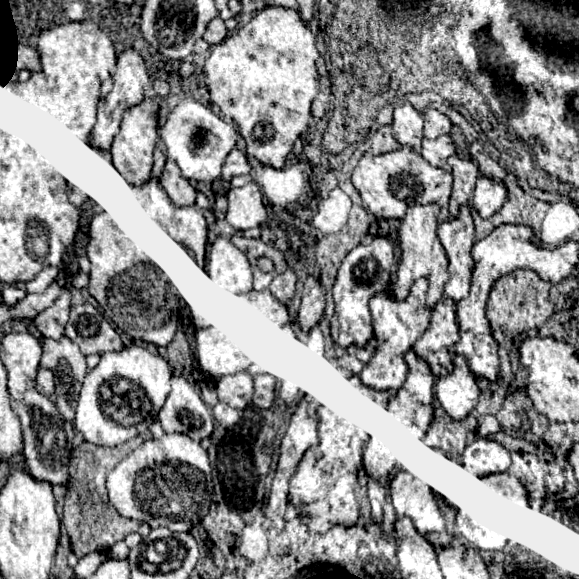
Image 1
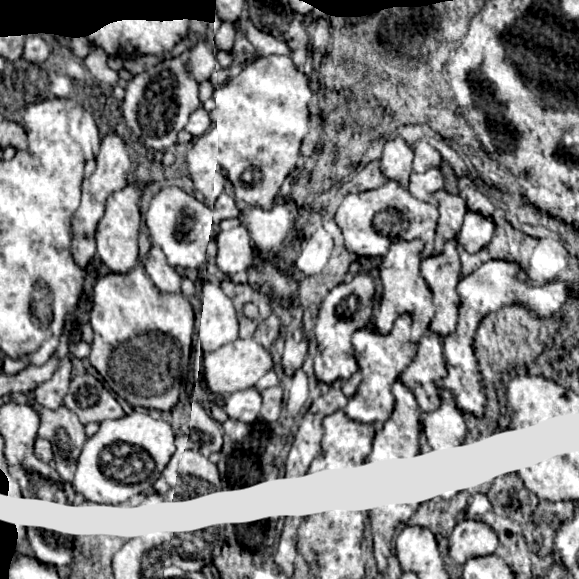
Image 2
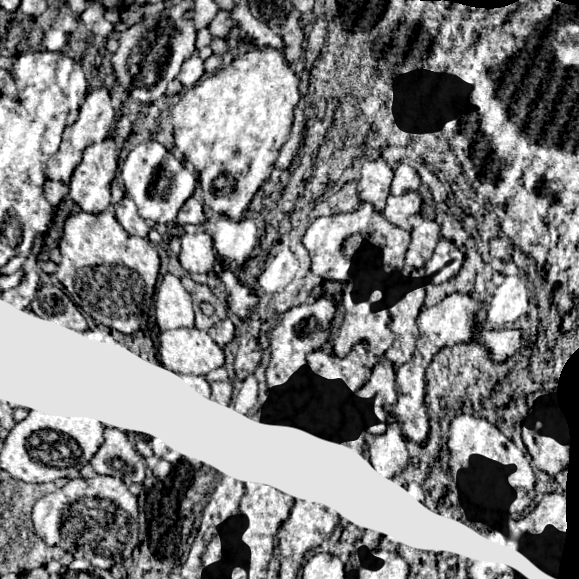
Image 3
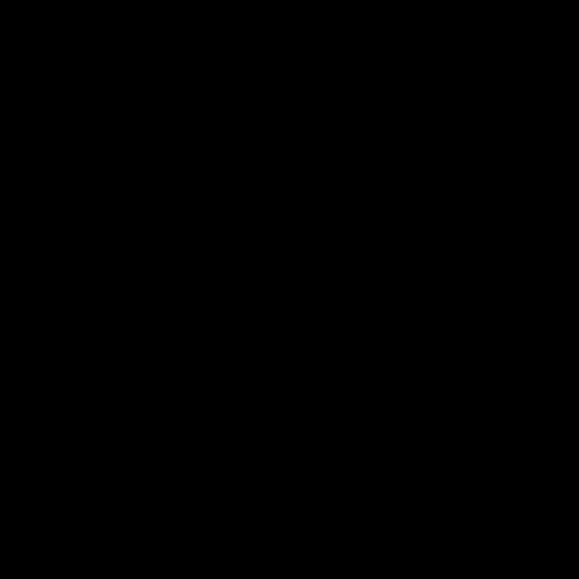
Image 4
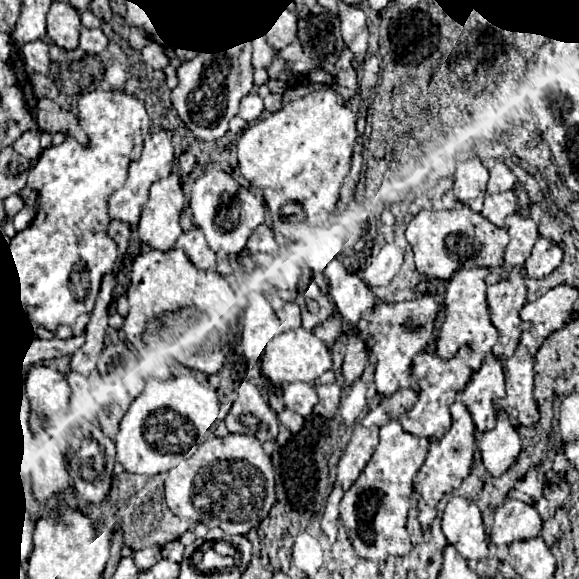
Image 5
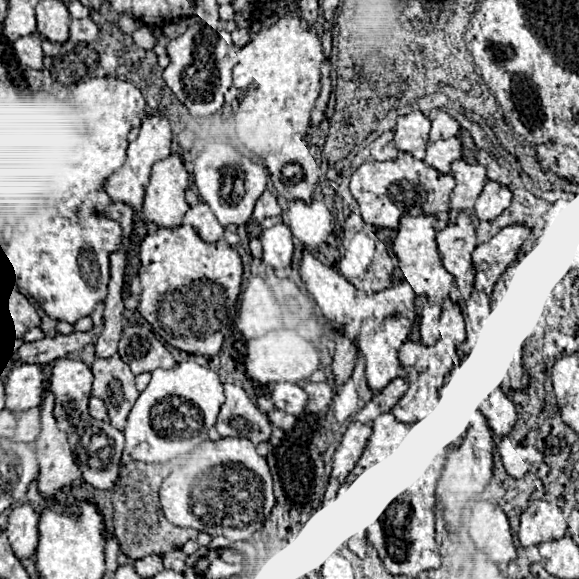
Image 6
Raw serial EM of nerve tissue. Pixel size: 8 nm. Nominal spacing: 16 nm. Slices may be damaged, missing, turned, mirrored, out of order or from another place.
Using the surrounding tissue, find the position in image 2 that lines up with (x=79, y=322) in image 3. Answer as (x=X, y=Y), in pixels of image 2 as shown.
(x=115, y=410)

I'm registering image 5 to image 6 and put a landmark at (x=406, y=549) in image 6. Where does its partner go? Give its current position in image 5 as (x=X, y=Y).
(x=376, y=535)

